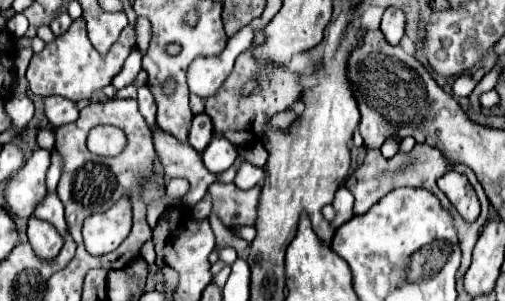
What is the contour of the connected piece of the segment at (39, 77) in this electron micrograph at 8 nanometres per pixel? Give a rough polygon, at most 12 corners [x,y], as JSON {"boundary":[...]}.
{"boundary":[[84,18],[32,56],[30,90],[72,102],[106,88],[136,46],[128,24],[102,56]]}

